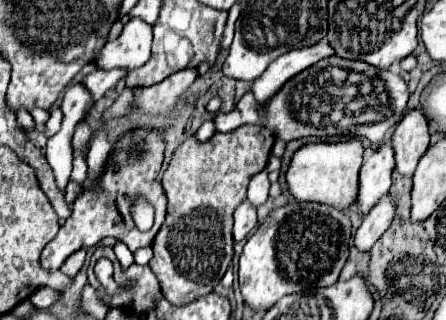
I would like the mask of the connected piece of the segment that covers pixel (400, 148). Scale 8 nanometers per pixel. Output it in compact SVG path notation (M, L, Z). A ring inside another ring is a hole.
M420 109L408 111L392 135L396 171L402 177L412 177L418 159L428 149L428 141L430 141L430 133L424 113Z

